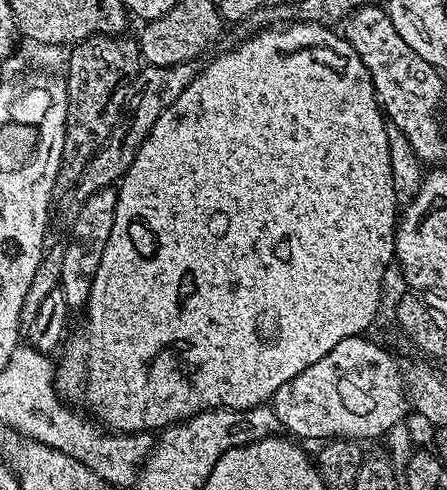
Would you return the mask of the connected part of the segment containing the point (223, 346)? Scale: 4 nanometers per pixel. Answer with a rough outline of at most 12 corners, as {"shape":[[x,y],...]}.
{"shape":[[313,22],[116,187],[58,394],[264,406],[381,310],[390,127]]}

